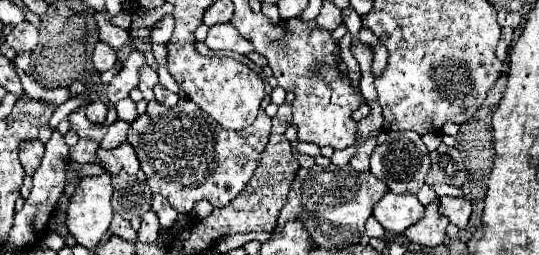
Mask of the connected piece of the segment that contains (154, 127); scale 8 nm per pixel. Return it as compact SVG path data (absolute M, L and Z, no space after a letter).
M265 86L257 120L239 132L217 128L217 124L187 98L181 98L173 108L157 100L149 102L147 112L131 122L127 140L135 148L153 194L165 196L177 212L191 212L199 200L209 200L215 208L229 204L253 176L269 140L271 118L265 114L265 106L271 102L272 87Z

